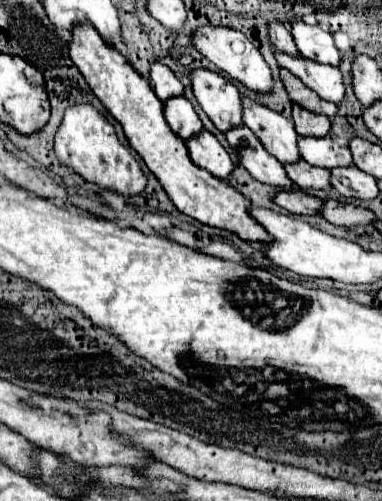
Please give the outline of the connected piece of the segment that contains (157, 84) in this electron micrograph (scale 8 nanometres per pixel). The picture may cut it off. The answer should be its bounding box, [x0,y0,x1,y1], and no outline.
[149,62,183,102]

